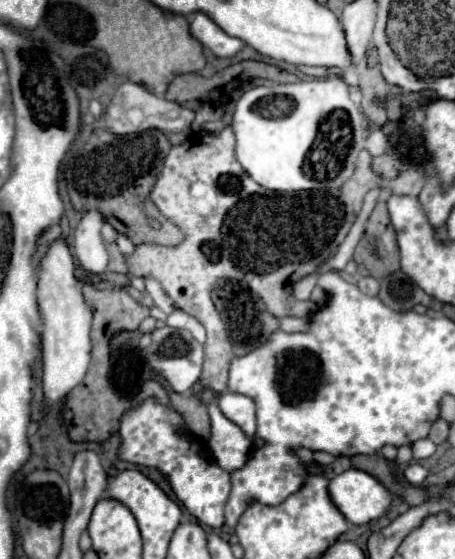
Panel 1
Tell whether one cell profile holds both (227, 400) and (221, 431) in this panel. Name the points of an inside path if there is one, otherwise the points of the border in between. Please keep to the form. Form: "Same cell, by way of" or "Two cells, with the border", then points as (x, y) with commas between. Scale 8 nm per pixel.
Two cells, with the border (216, 402), (222, 414), (230, 422), (234, 422), (249, 439), (253, 439)

